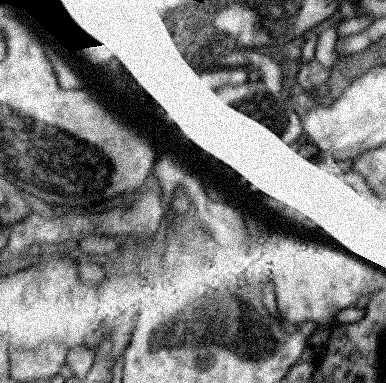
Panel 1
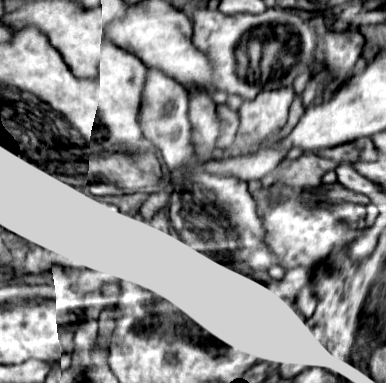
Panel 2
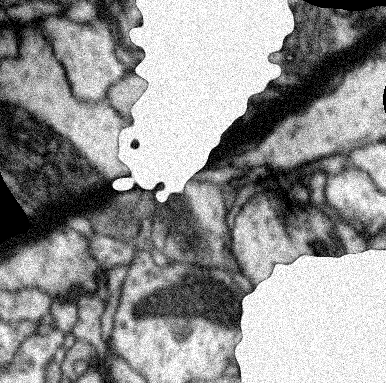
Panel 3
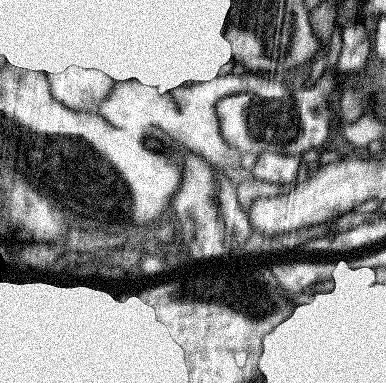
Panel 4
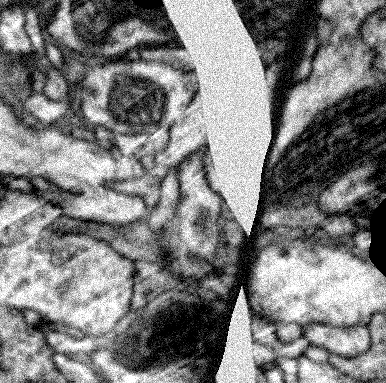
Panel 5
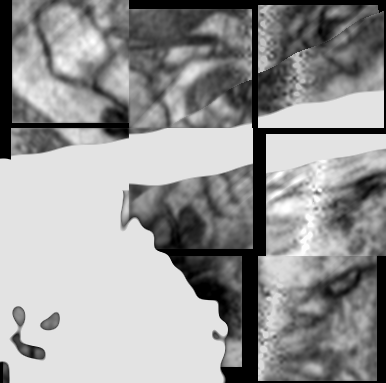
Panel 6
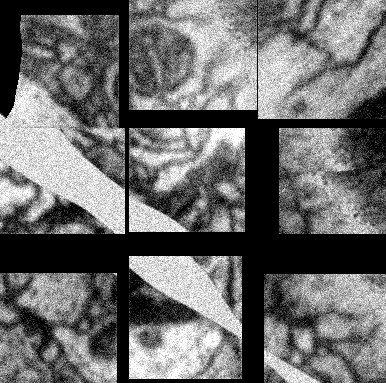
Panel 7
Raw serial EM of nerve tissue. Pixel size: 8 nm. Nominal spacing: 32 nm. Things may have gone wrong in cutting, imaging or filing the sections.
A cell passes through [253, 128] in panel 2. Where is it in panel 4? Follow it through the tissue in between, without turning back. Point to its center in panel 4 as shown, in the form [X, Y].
[273, 168]

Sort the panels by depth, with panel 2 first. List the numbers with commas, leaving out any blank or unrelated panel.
2, 7, 3, 1, 6, 5, 4

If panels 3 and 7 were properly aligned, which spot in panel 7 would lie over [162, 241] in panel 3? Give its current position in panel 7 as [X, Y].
[196, 203]

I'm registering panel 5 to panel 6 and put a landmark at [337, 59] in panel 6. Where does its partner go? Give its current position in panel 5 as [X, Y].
[55, 114]

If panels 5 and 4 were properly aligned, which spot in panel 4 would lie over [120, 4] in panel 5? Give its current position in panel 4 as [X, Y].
[248, 16]

